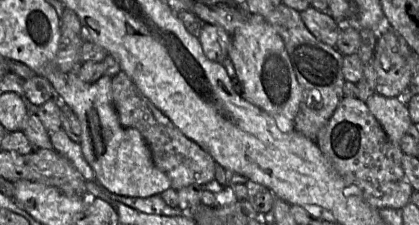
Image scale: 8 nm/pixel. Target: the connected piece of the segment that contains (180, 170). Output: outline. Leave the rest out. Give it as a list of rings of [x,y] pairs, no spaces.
[[[122,70],[112,77],[111,98],[121,125],[135,128],[142,134],[151,150],[155,165],[171,180],[171,188],[179,190],[189,185],[204,185],[215,179],[217,163],[213,157],[186,137]]]

